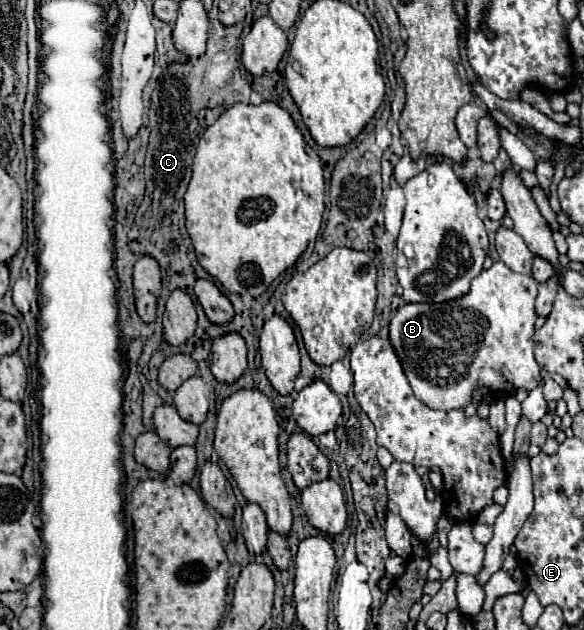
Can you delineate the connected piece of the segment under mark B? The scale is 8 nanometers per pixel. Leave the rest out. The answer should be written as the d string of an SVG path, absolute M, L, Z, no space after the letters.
M499 260L489 270L483 270L477 278L473 278L469 294L457 300L443 304L399 306L391 316L389 338L403 364L403 370L409 378L415 396L431 408L453 410L467 406L473 388L481 384L489 392L537 388L539 364L533 358L533 324L537 320L535 298L537 298L537 282L527 274L513 272Z

